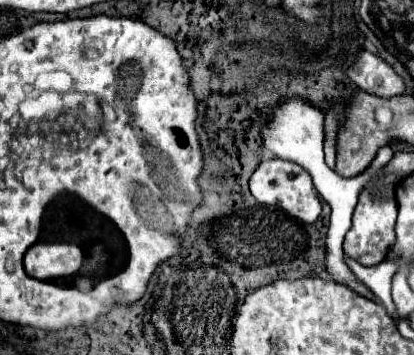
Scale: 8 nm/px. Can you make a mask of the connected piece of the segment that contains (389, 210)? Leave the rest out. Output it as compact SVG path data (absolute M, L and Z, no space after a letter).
M368 191L360 193L358 205L354 209L354 215L352 215L352 227L344 239L344 253L348 257L356 259L364 267L374 267L374 265L382 263L388 255L389 247L396 239L396 213L398 213L398 207L396 207L394 199L376 201L374 197L368 195Z

